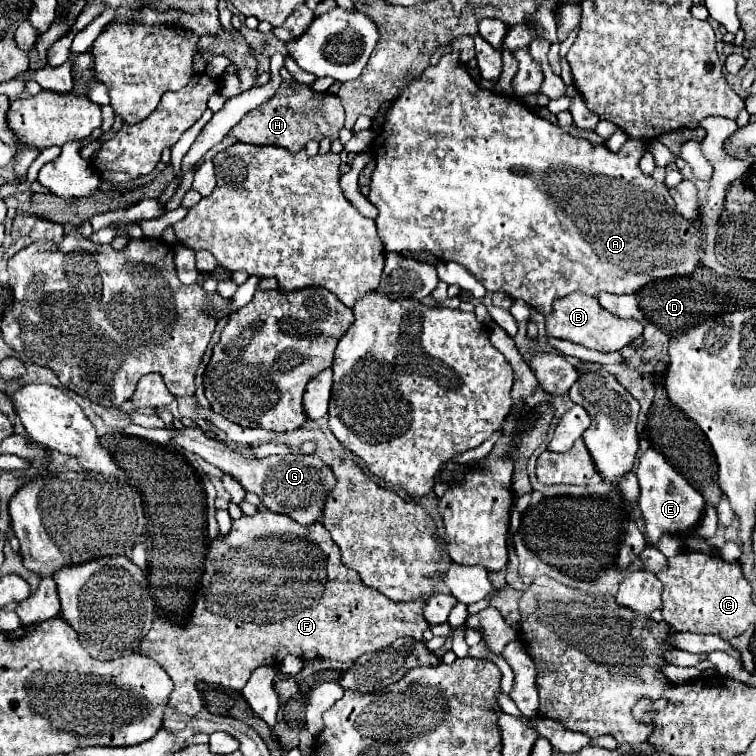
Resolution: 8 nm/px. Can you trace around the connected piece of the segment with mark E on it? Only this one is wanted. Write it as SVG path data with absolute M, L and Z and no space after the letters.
M649 448L639 458L639 466L637 466L635 474L637 474L639 486L641 486L639 508L641 508L647 538L651 544L655 544L663 534L691 532L699 524L699 520L703 516L703 508L705 508L703 496L693 486L689 486L689 482L679 472L675 472L657 450Z

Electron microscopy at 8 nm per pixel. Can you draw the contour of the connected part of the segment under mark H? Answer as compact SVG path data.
M283 82L277 94L259 108L247 112L243 120L229 132L229 136L233 136L237 142L247 142L247 144L281 146L295 154L303 150L309 140L323 140L323 138L329 138L331 142L337 140L343 122L345 122L345 112L337 96L317 94L307 84L297 84L297 88L291 88L287 82Z

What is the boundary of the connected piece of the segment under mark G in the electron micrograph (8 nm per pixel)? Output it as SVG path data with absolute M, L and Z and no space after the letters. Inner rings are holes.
M181 428L175 430L171 442L179 450L189 450L201 456L205 462L221 468L227 474L233 474L247 492L255 492L263 506L293 518L301 526L309 526L313 522L321 522L321 506L325 502L325 494L333 490L333 472L313 454L289 454L289 456L267 456L267 458L245 458L243 454L231 450L221 440L211 440L199 428Z

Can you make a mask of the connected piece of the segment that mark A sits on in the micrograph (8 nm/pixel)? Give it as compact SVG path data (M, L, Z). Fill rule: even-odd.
M443 54L441 56L441 60L439 60L439 64L437 66L429 66L415 82L411 82L411 86L407 88L407 90L403 90L399 96L397 96L397 100L393 102L393 106L389 108L389 112L387 112L387 118L385 118L387 122L385 122L385 128L383 128L383 132L377 136L377 140L371 144L371 152L373 152L373 156L375 156L375 162L377 162L377 168L375 168L375 172L373 172L373 178L371 178L371 192L369 192L369 200L377 206L377 210L379 210L379 216L377 216L377 220L375 220L375 224L377 224L377 234L379 234L379 238L381 238L381 242L383 242L383 246L385 246L385 252L403 252L403 250L429 250L429 252L433 252L437 258L441 258L441 260L445 260L445 262L457 262L457 264L461 264L461 266L465 266L489 292L505 292L505 294L509 294L513 300L523 300L525 304L529 304L531 308L535 308L537 312L541 312L543 316L547 316L547 314L551 314L553 312L553 302L557 300L557 298L563 298L563 296L567 296L567 294L571 294L571 292L575 292L575 290L581 290L581 292L585 292L585 294L589 294L589 296L595 296L597 298L597 294L599 292L611 292L611 294L637 294L643 286L647 286L649 282L655 282L655 280L665 280L665 278L671 278L671 276L689 276L693 270L697 270L699 268L699 262L701 262L701 256L703 256L703 250L705 250L705 240L703 240L703 234L701 234L701 230L697 230L689 220L685 220L681 214L677 214L677 210L675 210L675 202L673 202L673 198L669 196L669 188L665 186L665 184L661 184L661 182L657 182L657 186L655 186L655 178L651 178L651 176L647 176L647 174L643 174L641 172L641 168L639 168L639 160L641 160L641 156L645 154L645 150L647 150L647 142L627 142L619 152L609 152L605 146L591 146L587 140L583 140L583 138L573 138L573 136L569 136L569 134L565 134L559 126L555 126L555 124L551 124L549 120L543 120L543 118L539 118L539 116L535 116L533 112L529 112L527 108L525 108L525 104L523 102L519 102L519 100L515 100L515 98L505 98L505 96L499 96L499 94L493 94L491 90L481 90L477 84L475 84L475 80L469 76L469 72L457 62L457 54Z

